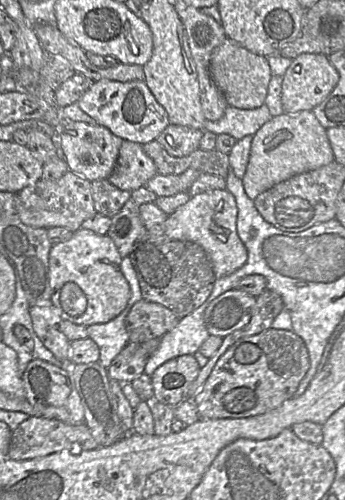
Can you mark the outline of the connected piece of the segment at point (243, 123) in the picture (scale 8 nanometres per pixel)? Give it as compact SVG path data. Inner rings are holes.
M263 104L255 109L238 109L227 107L224 115L217 121L205 121L204 130L216 135L228 134L236 140L253 136L272 118L269 108Z

